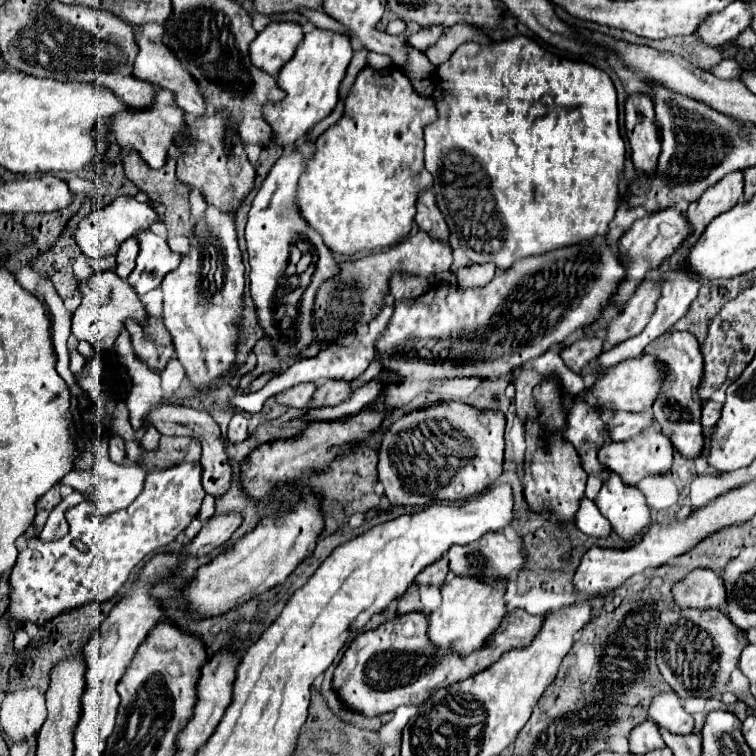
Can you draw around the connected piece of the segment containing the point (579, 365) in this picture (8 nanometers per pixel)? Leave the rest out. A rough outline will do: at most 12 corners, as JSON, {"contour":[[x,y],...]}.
{"contour":[[580,338],[560,356],[572,372],[602,354],[600,338]]}

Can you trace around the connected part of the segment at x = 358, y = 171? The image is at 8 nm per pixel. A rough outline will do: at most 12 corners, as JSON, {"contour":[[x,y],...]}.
{"contour":[[358,74],[300,176],[332,252],[392,248],[434,186],[436,100]]}

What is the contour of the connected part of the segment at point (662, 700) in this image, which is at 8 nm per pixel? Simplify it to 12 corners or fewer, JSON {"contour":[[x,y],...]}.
{"contour":[[658,694],[648,716],[672,734],[692,734],[694,718],[674,694]]}

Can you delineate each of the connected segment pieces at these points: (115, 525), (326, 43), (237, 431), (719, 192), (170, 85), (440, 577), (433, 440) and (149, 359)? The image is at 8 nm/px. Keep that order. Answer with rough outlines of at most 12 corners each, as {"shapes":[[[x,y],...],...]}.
{"shapes":[[[202,466],[148,472],[140,496],[30,538],[10,616],[44,624],[110,600],[200,510]],[[314,28],[264,106],[290,146],[334,110],[352,42]],[[234,412],[228,426],[228,440],[240,442],[248,438],[248,418]],[[730,172],[686,210],[692,236],[742,198],[742,172]],[[138,36],[136,78],[172,90],[176,104],[204,116],[192,74],[164,44]],[[442,556],[416,576],[418,586],[442,586],[448,556]],[[442,402],[396,420],[390,504],[480,494],[502,474],[500,410]],[[128,320],[138,360],[162,372],[174,352],[162,322]]]}

